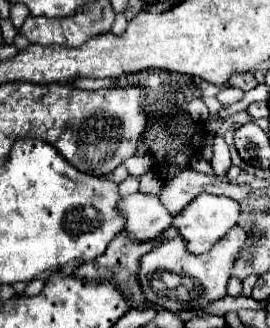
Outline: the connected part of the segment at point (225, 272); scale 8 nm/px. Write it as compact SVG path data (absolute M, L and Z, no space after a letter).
M236 225L234 229L228 231L228 235L224 239L220 239L208 253L204 255L194 255L190 251L186 251L186 243L182 243L180 237L174 237L170 241L164 241L160 247L156 247L154 251L146 253L140 261L140 283L142 283L142 289L144 289L144 295L148 301L156 303L158 307L164 307L168 311L182 311L182 309L188 309L188 303L182 303L182 301L174 301L174 299L168 299L168 297L154 297L156 291L152 289L152 277L162 273L162 271L170 271L170 273L176 273L176 275L188 275L192 279L196 279L202 287L202 293L200 297L196 299L196 307L198 309L206 309L212 301L218 301L222 297L226 297L226 285L228 285L228 279L230 279L230 271L234 269L234 259L238 259L240 251L242 251L242 245L248 241L248 235L246 231Z

